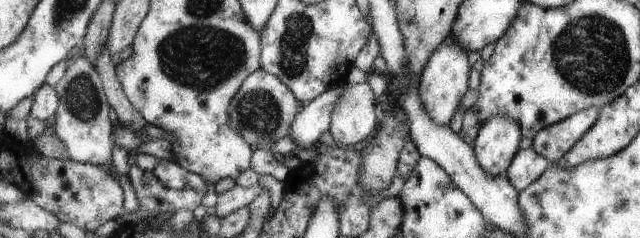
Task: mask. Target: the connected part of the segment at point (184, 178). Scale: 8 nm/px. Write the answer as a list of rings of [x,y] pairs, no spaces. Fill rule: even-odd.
[[[159,160],[151,172],[164,187],[173,190],[190,189],[204,193],[207,190],[206,182],[202,177],[186,171],[172,160]]]

